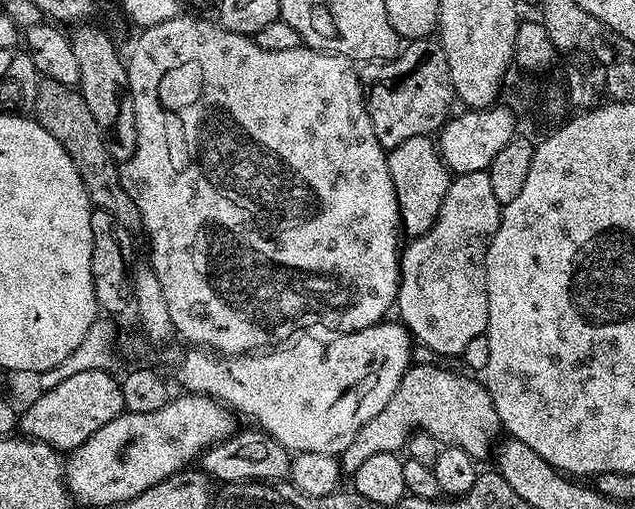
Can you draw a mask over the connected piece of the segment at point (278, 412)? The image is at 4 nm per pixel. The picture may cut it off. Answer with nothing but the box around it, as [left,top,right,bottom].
[177,321,414,456]

